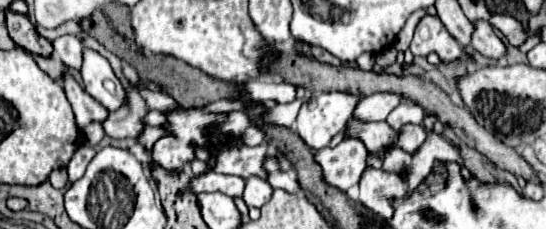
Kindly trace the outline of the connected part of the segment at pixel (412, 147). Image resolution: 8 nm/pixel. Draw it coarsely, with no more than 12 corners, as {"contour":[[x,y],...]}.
{"contour":[[404,125],[394,144],[414,153],[426,135],[422,125]]}

